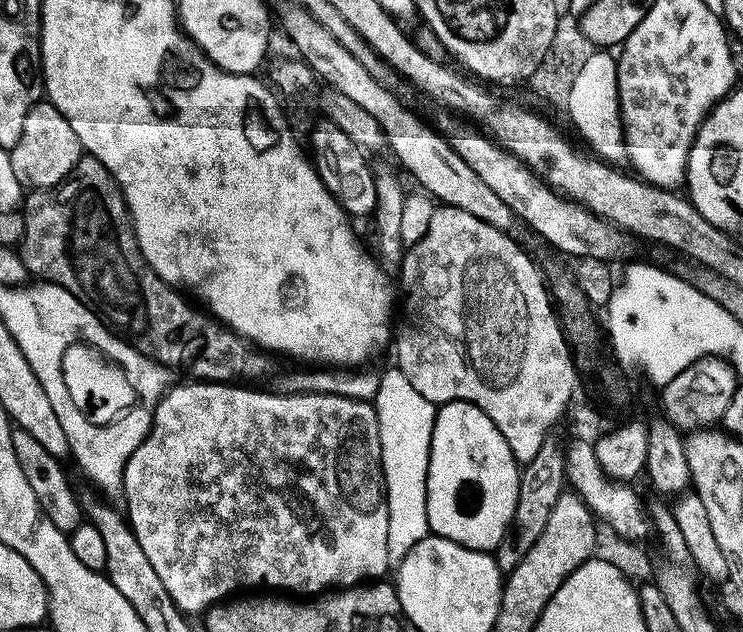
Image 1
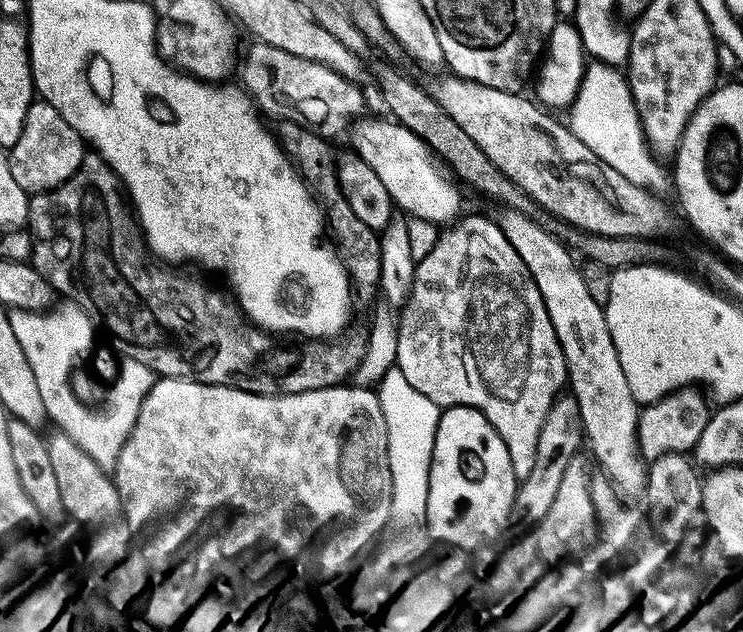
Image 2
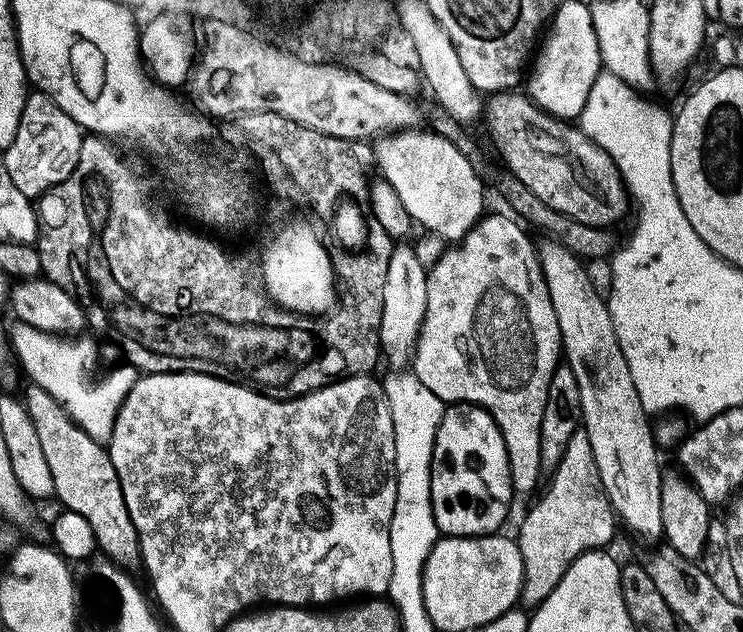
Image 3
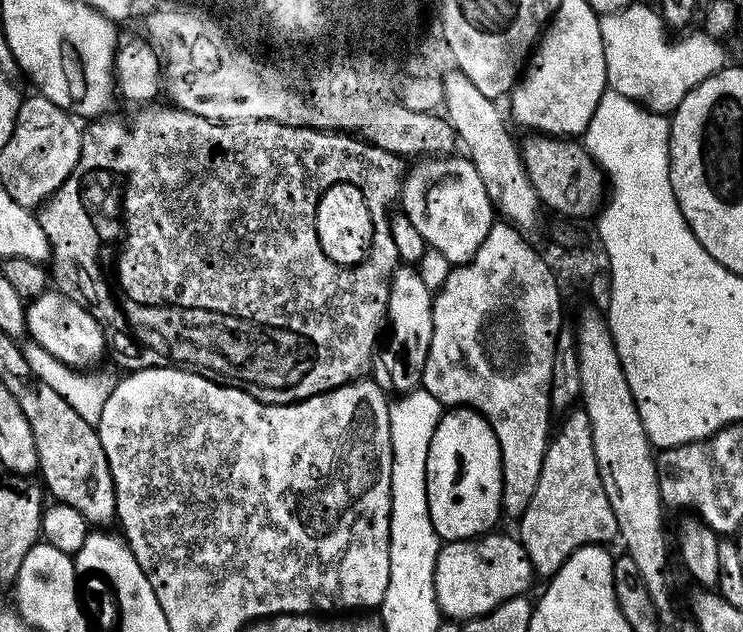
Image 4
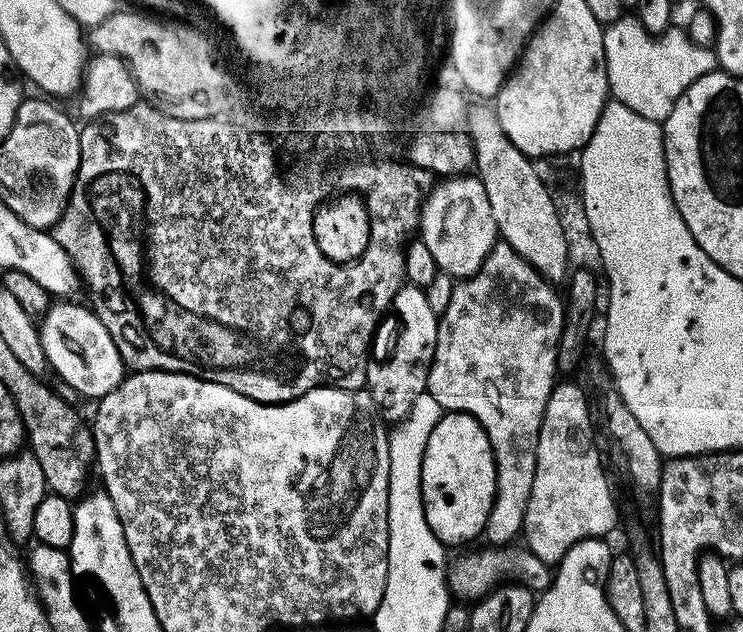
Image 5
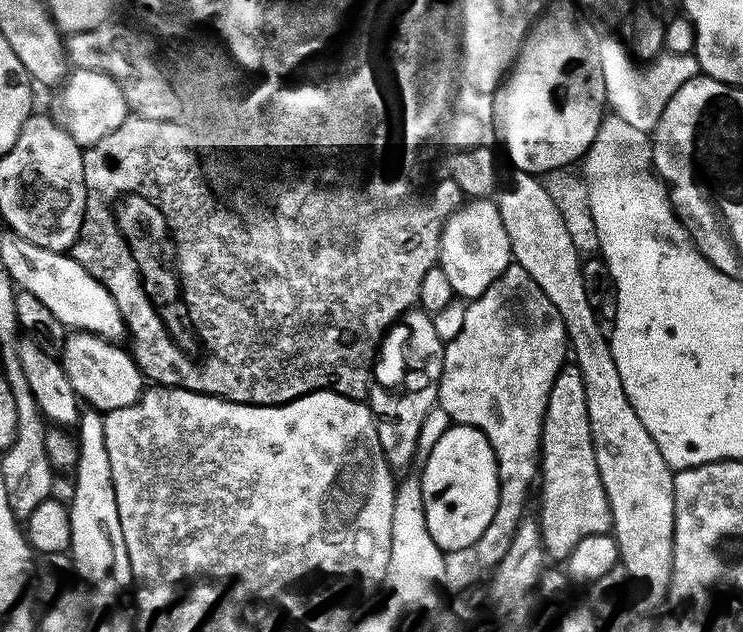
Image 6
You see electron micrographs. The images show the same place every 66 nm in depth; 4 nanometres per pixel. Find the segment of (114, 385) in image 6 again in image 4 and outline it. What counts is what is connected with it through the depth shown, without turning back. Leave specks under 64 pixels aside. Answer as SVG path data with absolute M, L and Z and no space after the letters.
M49 290L27 301L24 317L28 327L27 335L34 343L68 367L88 370L91 369L91 364L96 364L103 358L104 346L106 350L105 329L81 301L71 300L60 292Z

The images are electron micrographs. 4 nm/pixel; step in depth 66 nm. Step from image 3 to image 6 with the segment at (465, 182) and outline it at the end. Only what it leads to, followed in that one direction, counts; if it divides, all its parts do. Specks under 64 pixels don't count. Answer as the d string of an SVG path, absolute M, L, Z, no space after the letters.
M472 198L467 203L465 208L463 205L451 212L440 230L438 268L446 274L457 297L475 298L506 271L513 258L510 238L506 238L506 226L502 226L495 203L488 198Z

